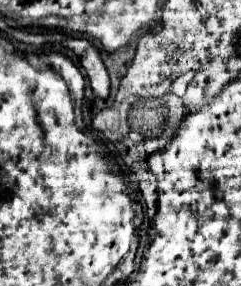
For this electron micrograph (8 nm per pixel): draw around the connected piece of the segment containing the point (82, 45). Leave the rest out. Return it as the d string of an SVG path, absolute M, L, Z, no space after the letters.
M68 38L66 46L70 50L74 50L74 54L80 58L80 64L84 66L84 70L90 78L92 90L100 98L108 98L108 94L110 94L110 76L108 76L108 70L104 68L104 62L102 62L98 50L86 38Z

